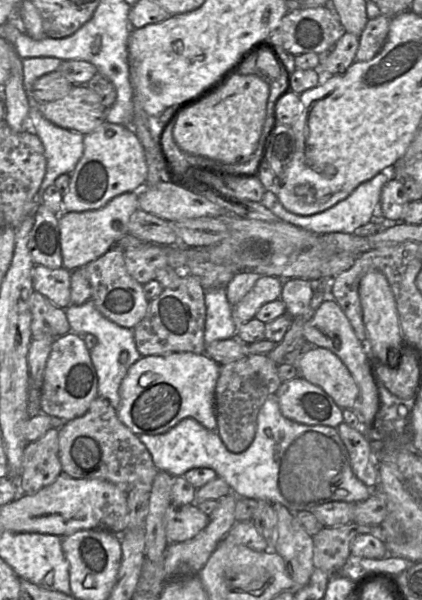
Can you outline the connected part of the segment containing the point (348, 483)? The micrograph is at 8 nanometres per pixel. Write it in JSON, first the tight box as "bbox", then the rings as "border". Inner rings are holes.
{"bbox":[138,394,372,513],"border":[[[275,394],[269,395],[260,408],[254,441],[242,453],[230,452],[217,431],[207,430],[193,418],[183,419],[164,434],[138,437],[158,471],[181,477],[191,469],[209,468],[229,485],[236,497],[280,504],[291,513],[311,511],[327,502],[359,503],[372,493],[353,473],[337,429],[288,420],[281,414]]]}

